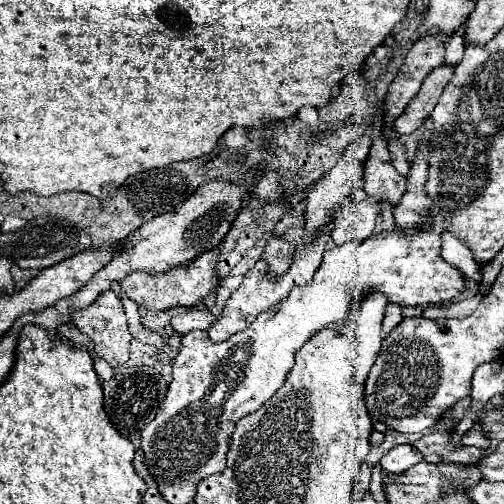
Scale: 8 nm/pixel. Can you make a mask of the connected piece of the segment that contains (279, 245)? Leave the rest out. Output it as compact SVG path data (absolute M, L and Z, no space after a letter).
M272 235L266 243L260 259L268 261L268 275L270 277L280 277L292 265L292 253L294 253L292 243L284 241L280 235Z

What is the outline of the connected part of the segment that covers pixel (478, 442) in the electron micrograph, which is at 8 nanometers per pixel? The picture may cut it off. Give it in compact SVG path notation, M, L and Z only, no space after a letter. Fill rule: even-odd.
M472 427L464 437L462 437L462 445L474 445L478 449L488 449L490 443L488 439L484 437L484 433L478 429L478 427Z

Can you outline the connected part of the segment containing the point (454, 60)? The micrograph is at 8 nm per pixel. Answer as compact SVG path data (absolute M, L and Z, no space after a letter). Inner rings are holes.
M462 23L462 27L448 37L448 41L446 41L446 63L456 67L462 53L464 53L464 47L466 47L466 23Z

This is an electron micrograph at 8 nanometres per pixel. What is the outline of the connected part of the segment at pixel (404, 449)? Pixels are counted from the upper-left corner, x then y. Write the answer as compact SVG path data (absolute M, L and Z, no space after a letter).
M396 445L382 457L380 465L382 465L382 470L387 473L400 474L408 467L418 465L420 461L422 461L422 457L412 445Z

